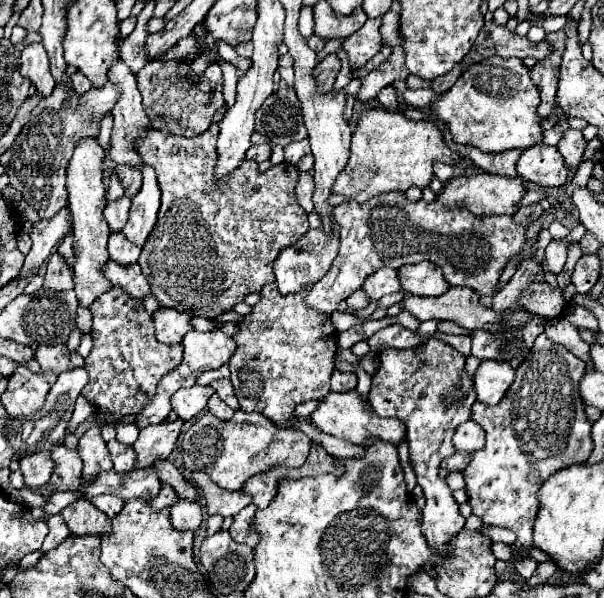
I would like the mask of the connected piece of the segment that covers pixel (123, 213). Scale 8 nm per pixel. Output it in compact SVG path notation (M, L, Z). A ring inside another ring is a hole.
M122 195L116 201L108 201L108 205L104 209L104 217L112 231L124 227L124 221L128 219L128 211L130 211L130 197Z

